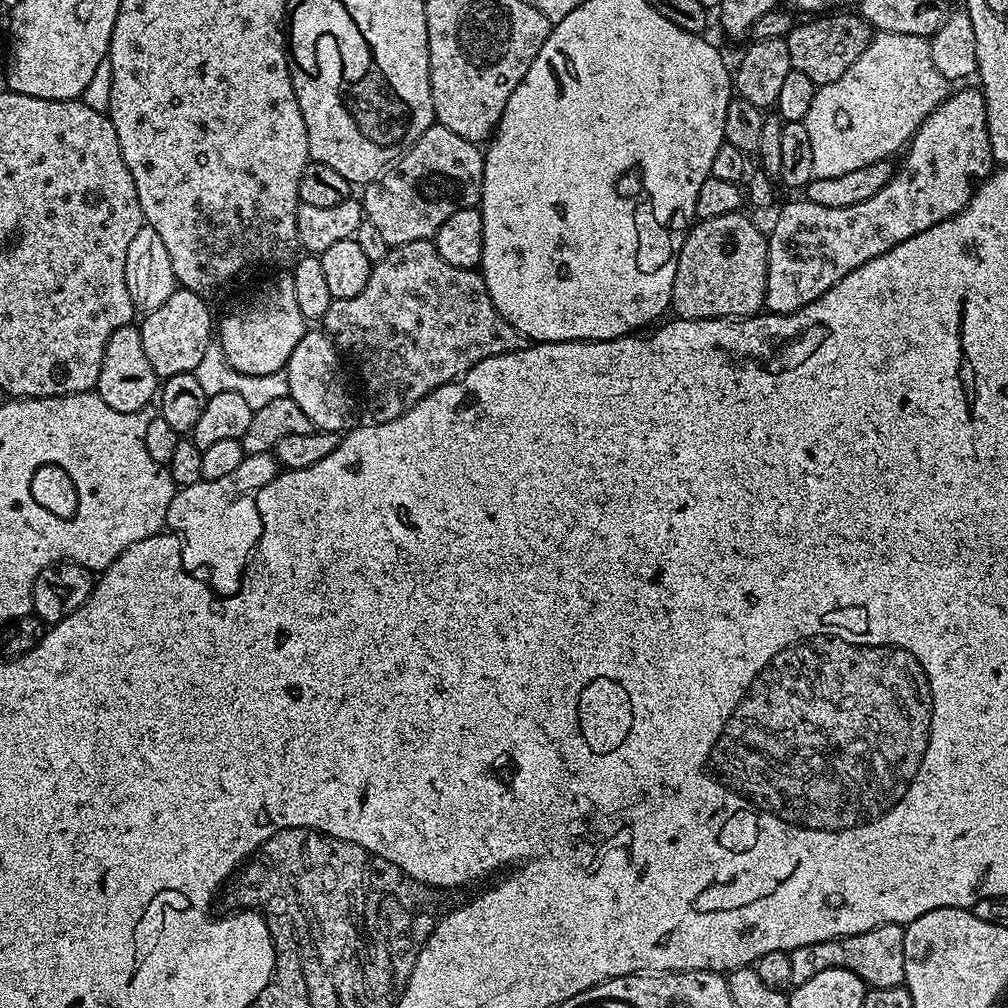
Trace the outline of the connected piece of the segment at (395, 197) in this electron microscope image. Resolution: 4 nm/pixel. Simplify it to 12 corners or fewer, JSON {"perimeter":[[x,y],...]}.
{"perimeter":[[434,122],[363,185],[389,246],[480,203],[484,152]]}

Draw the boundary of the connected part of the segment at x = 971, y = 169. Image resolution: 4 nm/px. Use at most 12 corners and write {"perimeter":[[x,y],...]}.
{"perimeter":[[953,91],[874,198],[797,198],[764,308],[822,298],[967,206],[994,171],[984,94]]}

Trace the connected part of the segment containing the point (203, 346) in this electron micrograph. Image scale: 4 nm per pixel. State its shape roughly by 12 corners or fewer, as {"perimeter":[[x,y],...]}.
{"perimeter":[[176,292],[139,321],[157,377],[195,372],[214,343],[199,292]]}

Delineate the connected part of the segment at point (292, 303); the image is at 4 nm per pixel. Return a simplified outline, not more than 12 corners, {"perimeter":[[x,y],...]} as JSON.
{"perimeter":[[280,274],[218,320],[242,374],[288,367],[306,321],[294,278]]}

